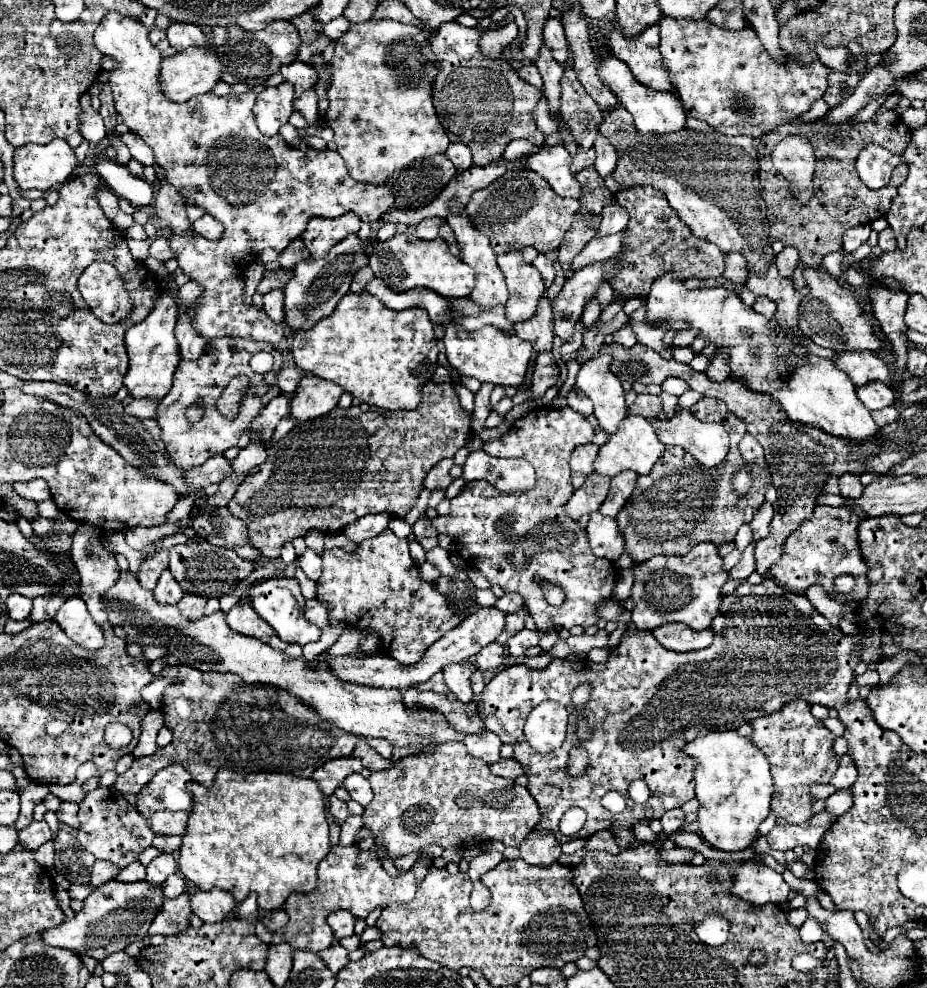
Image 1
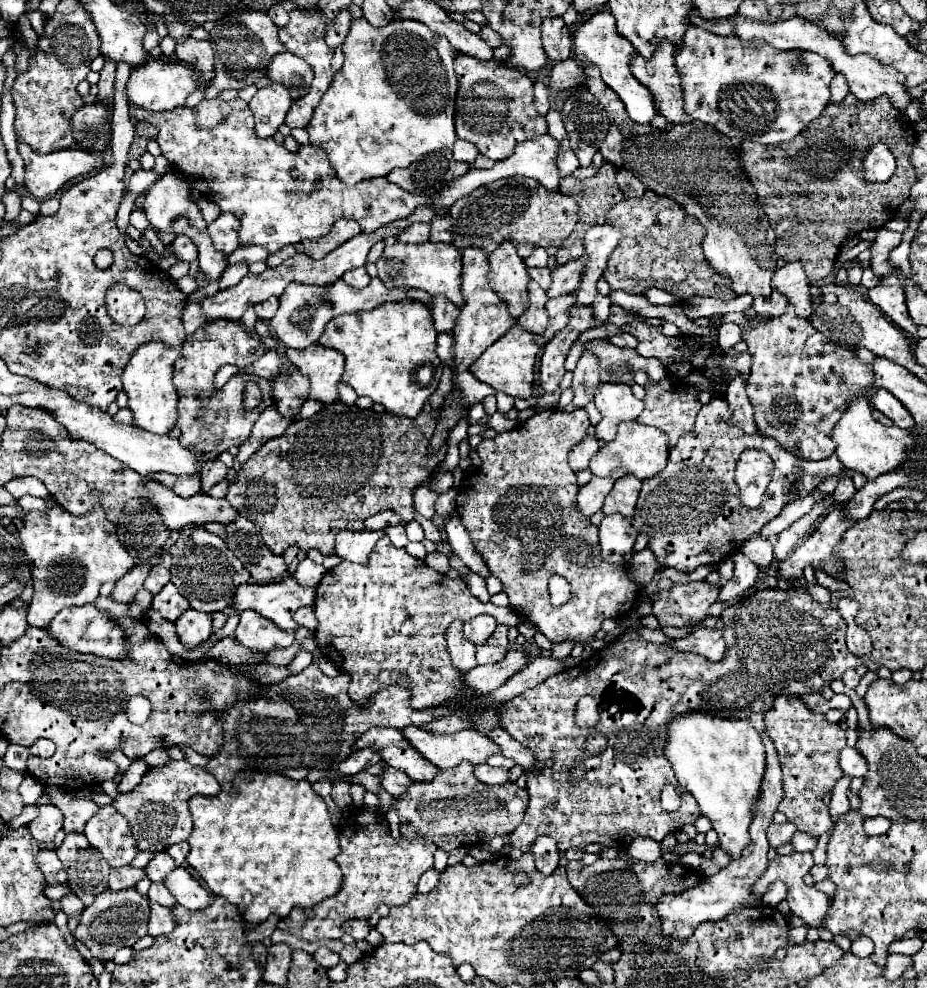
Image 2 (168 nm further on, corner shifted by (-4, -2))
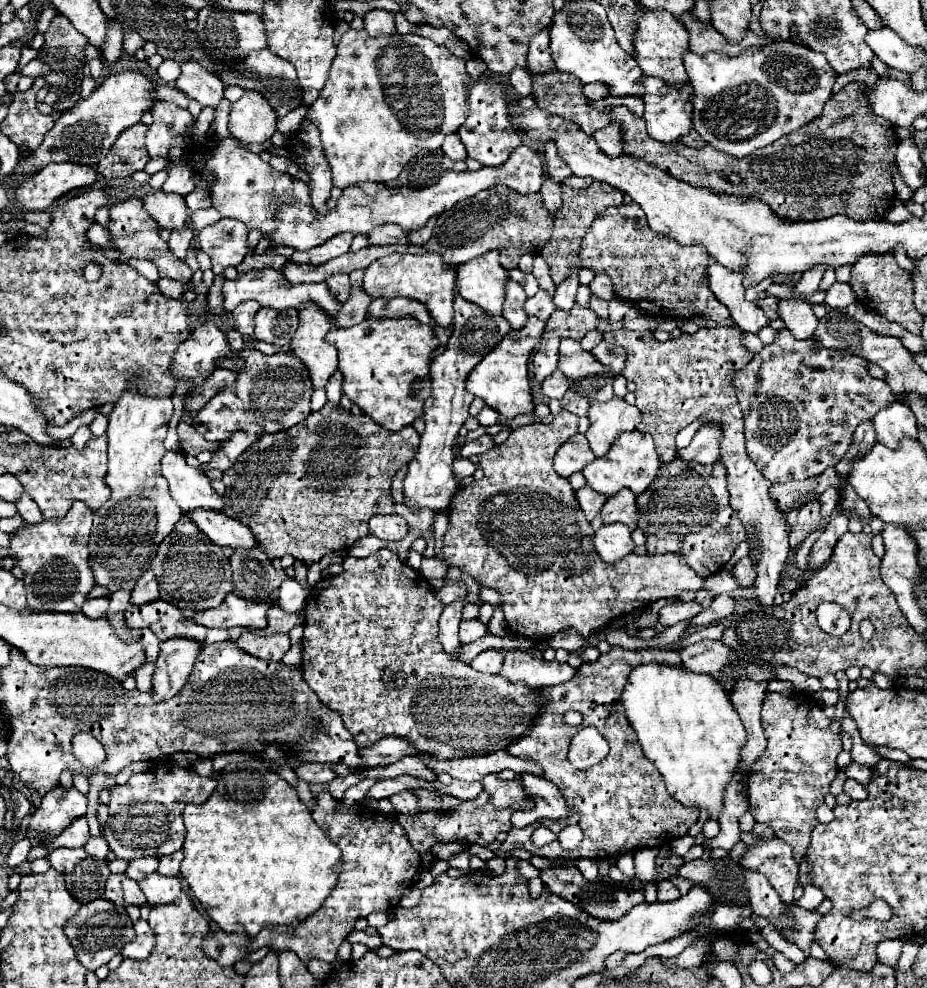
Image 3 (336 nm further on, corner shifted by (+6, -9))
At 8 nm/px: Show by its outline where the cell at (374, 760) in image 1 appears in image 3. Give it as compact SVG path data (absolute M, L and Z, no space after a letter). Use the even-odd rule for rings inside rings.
M413 792L393 794L393 796L389 796L389 802L393 804L395 812L401 812L401 814L413 814L413 812L417 812L417 796Z

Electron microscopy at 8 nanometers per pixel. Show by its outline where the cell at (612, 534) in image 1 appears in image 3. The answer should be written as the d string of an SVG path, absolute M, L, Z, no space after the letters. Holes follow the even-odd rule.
M605 524L593 536L595 550L599 558L607 564L615 564L617 560L625 558L633 552L635 544L631 540L631 530L623 524Z

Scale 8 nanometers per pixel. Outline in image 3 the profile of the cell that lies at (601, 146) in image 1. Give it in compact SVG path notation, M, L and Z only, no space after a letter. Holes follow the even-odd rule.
M609 124L593 134L597 140L597 146L603 150L603 154L609 154L609 158L617 158L623 154L623 142L621 142L621 128L617 124Z

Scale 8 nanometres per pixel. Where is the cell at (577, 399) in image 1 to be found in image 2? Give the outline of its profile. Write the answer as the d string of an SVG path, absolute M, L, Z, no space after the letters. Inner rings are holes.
M583 353L577 363L577 369L573 371L571 385L575 391L573 405L585 407L589 401L593 401L593 395L599 385L601 381L599 381L599 371L597 371L597 359L593 359L593 355L589 353Z

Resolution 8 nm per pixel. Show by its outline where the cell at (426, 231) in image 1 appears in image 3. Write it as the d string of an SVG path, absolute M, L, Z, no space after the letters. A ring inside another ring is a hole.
M387 224L387 226L379 226L369 234L371 244L375 246L385 246L385 244L407 244L407 232L403 232L399 226L395 224Z

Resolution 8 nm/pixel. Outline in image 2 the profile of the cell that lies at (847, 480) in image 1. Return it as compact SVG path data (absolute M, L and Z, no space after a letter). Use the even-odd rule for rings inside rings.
M843 477L843 479L837 483L837 489L835 489L835 493L833 493L835 503L847 503L853 495L855 495L855 485L853 485L851 477Z

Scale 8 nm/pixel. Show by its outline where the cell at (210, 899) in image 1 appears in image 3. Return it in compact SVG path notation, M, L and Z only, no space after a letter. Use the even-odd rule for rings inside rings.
M159 872L149 874L143 882L139 882L139 886L145 892L147 902L151 906L171 904L183 892L179 878L175 878L175 876L163 876Z

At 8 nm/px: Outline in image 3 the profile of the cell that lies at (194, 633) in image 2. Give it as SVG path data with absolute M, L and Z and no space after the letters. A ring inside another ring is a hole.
M169 638L161 642L161 652L153 674L155 702L167 700L183 688L195 666L199 650L199 642L187 642L187 638Z

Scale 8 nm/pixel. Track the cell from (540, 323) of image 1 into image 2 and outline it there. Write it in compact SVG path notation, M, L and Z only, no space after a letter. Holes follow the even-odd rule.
M529 281L529 307L525 311L525 315L521 315L517 319L517 323L525 329L525 331L531 331L531 333L541 333L545 331L549 319L545 315L545 303L547 303L547 293L535 283L535 281Z

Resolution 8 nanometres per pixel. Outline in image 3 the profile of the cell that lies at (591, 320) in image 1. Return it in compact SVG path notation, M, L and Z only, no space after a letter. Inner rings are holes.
M575 266L573 272L555 290L555 304L557 304L557 308L571 310L573 304L575 304L577 288L579 288L579 268Z

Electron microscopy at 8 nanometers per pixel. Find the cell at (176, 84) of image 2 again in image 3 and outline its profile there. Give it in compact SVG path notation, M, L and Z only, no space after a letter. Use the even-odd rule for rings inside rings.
M139 70L109 76L107 82L103 80L91 92L89 98L77 102L71 110L63 112L55 120L55 126L49 130L41 146L33 154L29 154L23 162L19 162L13 174L31 174L47 166L49 162L75 162L95 166L109 152L109 148L125 128L141 122L143 114L149 112L151 106L157 102L155 94L157 94L155 82Z

